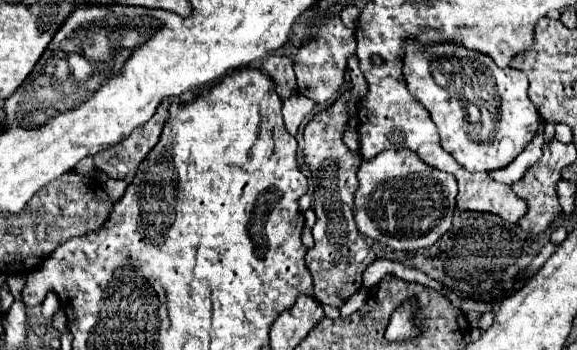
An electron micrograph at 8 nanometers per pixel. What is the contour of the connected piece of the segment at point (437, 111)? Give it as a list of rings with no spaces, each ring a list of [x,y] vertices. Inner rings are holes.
[[[410,41],[404,57],[404,79],[412,97],[430,113],[430,119],[438,127],[440,145],[450,153],[458,165],[466,171],[494,171],[502,169],[516,159],[516,155],[540,133],[540,115],[536,105],[528,99],[528,79],[524,73],[514,69],[500,69],[496,63],[482,53],[466,51],[464,47],[454,47],[442,43],[436,47],[422,47]],[[484,79],[494,79],[494,87],[500,95],[498,119],[494,119],[496,129],[484,131],[482,117],[470,119],[470,91],[486,89]]]

